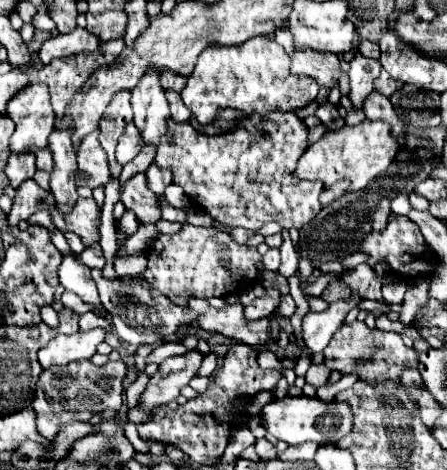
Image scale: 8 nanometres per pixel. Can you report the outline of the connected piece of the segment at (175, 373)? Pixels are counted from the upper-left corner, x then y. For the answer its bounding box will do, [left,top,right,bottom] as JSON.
[127,349,203,423]

